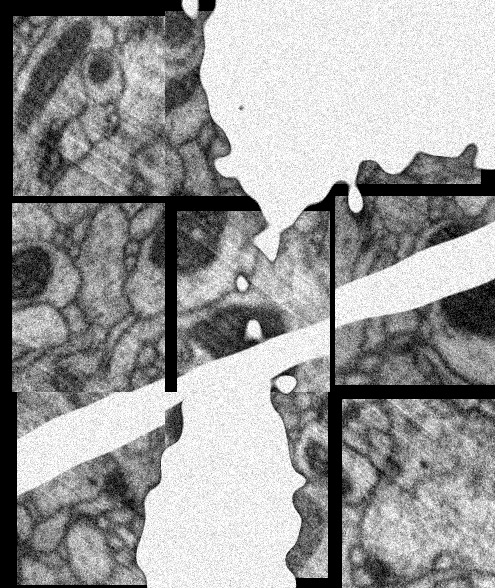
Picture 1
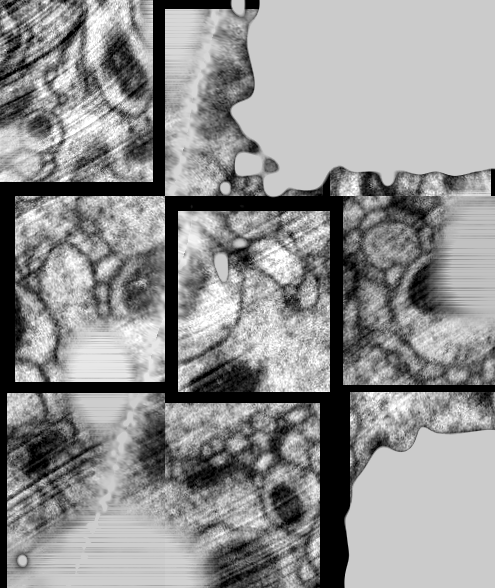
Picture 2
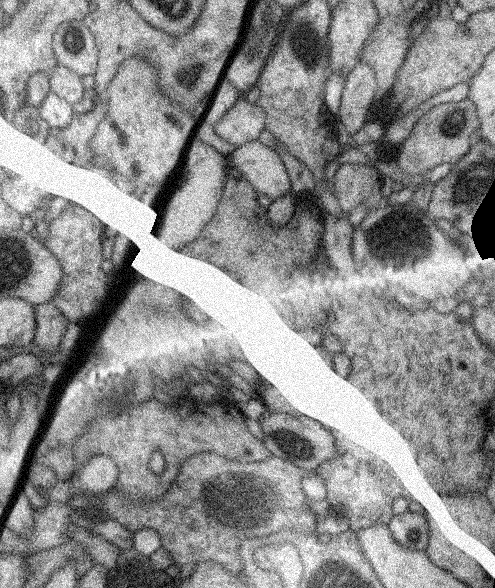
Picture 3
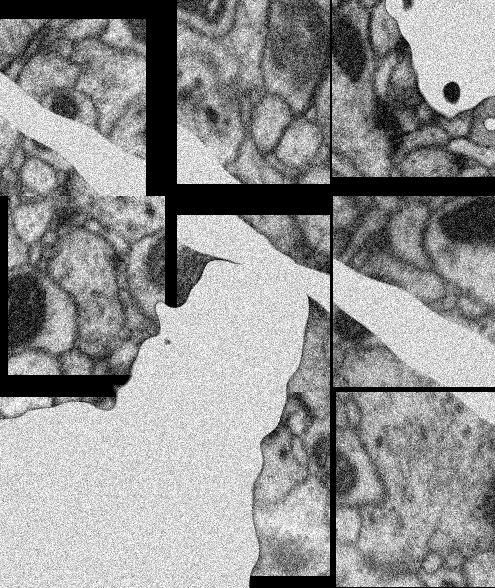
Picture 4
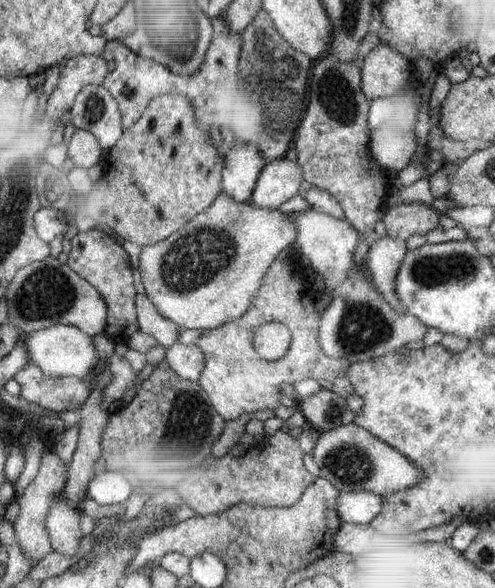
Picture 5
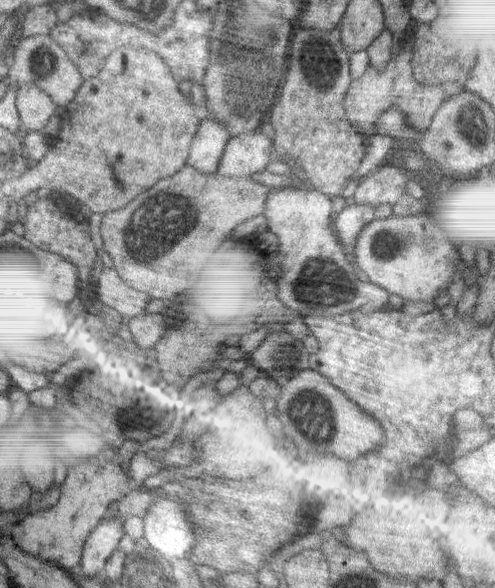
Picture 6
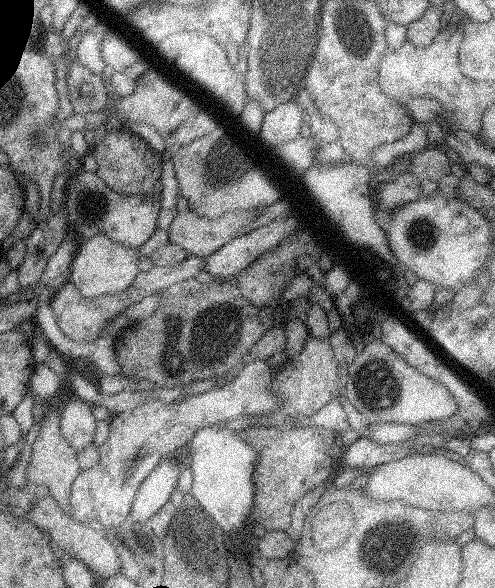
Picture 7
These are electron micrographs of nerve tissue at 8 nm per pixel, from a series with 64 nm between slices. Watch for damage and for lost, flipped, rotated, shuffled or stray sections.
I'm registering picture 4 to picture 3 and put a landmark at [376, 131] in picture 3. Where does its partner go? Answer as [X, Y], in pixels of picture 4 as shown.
[434, 121]

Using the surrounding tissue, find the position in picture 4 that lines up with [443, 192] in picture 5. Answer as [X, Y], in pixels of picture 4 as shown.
[461, 133]

